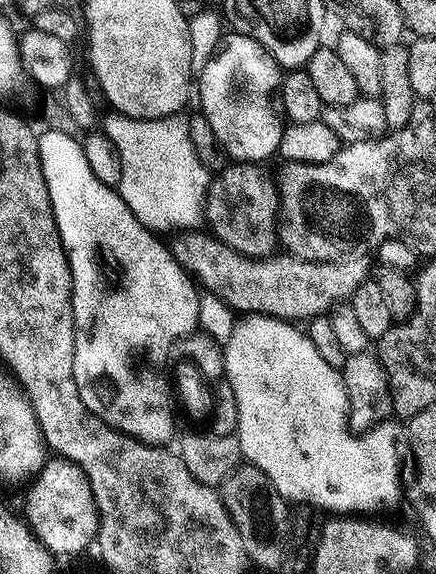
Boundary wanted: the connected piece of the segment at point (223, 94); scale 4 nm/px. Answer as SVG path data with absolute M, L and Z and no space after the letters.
M230 31L223 36L222 42L216 47L216 51L208 59L208 63L204 63L204 71L197 74L196 88L200 91L200 103L202 104L200 113L208 119L208 127L212 127L212 131L216 131L216 139L220 139L222 149L226 153L227 158L233 159L238 163L266 163L266 160L271 156L272 158L277 154L280 147L280 139L282 138L282 131L284 128L284 117L280 112L279 102L276 100L278 96L278 87L282 84L282 73L280 66L264 46L256 39L252 39L246 33L237 31Z

